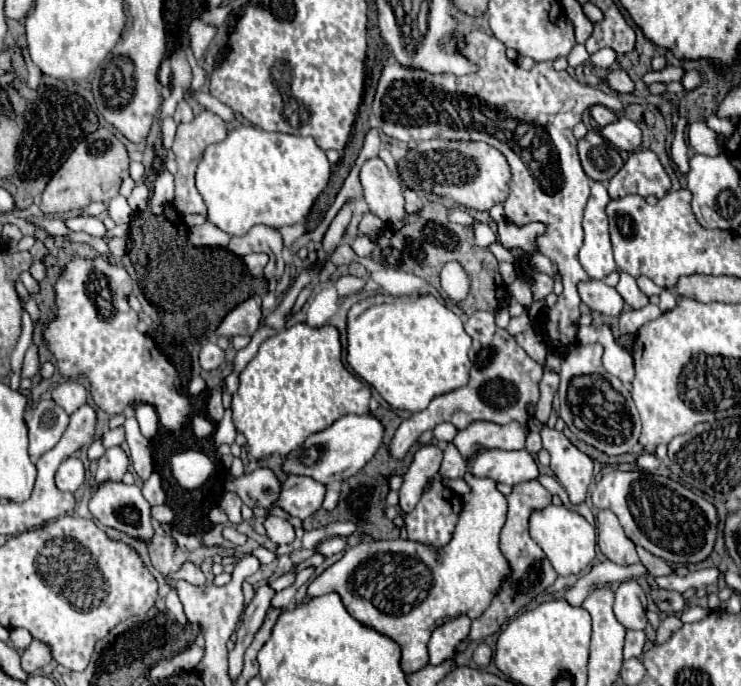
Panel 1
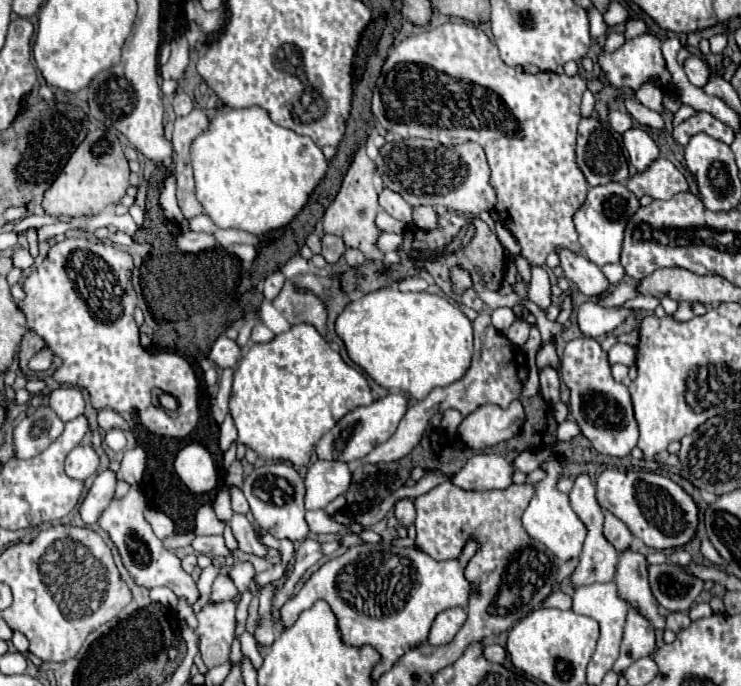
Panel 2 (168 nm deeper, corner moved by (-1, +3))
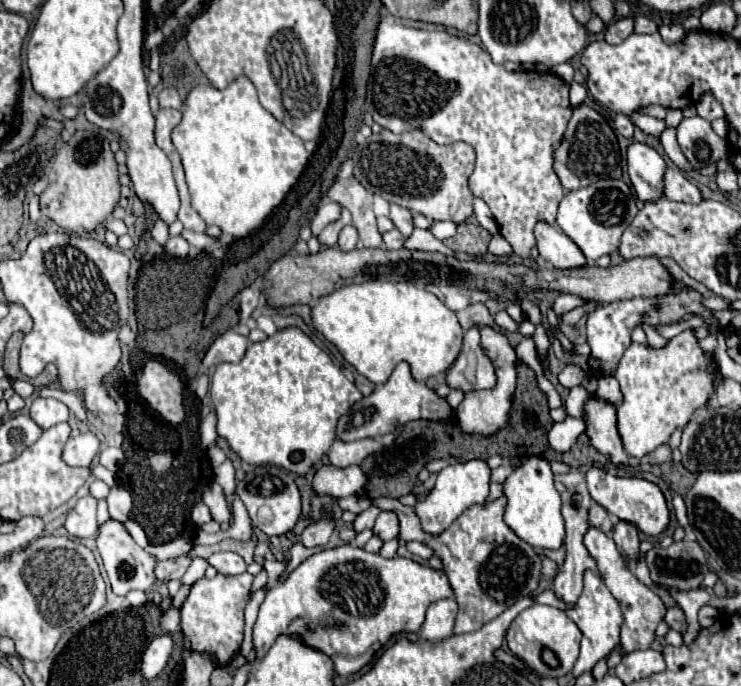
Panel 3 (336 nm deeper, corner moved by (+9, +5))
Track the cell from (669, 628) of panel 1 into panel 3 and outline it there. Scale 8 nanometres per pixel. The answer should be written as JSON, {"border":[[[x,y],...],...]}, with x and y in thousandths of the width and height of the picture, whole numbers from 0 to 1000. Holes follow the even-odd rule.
{"border":[[[915,883],[901,886],[896,907],[899,907],[899,910],[907,915],[907,918],[912,918],[912,921],[918,921],[918,924],[923,924],[923,921],[926,921],[926,904],[923,904],[923,892],[920,892]]]}

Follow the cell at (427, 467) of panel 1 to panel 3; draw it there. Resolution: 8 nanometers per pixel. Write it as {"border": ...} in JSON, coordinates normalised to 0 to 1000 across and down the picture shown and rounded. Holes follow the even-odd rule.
{"border":[[[513,746],[507,755],[507,764],[502,770],[502,776],[513,784],[513,787],[529,787],[537,784],[537,773],[540,773],[540,761],[534,758],[532,746]]]}

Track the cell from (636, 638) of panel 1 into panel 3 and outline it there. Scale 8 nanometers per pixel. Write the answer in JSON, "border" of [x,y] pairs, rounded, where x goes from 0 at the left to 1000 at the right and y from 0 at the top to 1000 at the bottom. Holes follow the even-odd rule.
{"border":[[[796,767],[796,773],[788,781],[788,793],[791,793],[794,805],[802,810],[802,816],[807,819],[807,834],[815,843],[821,860],[837,878],[839,895],[842,895],[842,907],[837,913],[837,948],[826,948],[826,953],[821,956],[821,974],[829,974],[842,953],[850,953],[850,950],[858,950],[858,948],[874,948],[877,945],[877,939],[883,933],[883,918],[896,904],[899,886],[896,886],[891,869],[883,860],[877,860],[872,851],[866,851],[850,834],[845,816],[839,813],[839,808],[831,799],[829,787],[821,784],[821,778],[815,778],[815,776],[810,776],[810,773],[804,773],[804,770]]]}

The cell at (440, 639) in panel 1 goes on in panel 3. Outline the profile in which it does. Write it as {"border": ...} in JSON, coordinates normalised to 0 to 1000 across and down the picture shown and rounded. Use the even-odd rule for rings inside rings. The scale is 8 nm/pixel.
{"border":[[[613,872],[591,875],[575,889],[575,904],[567,915],[567,930],[575,936],[594,936],[610,924],[618,880]]]}

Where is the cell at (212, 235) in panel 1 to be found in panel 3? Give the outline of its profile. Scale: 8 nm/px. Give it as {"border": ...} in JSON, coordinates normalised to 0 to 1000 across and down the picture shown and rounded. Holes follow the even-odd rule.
{"border":[[[235,344],[235,347],[229,347],[229,350],[224,353],[221,362],[224,362],[227,370],[232,370],[232,373],[238,373],[238,376],[248,376],[248,373],[254,373],[256,356],[254,356],[246,344]]]}

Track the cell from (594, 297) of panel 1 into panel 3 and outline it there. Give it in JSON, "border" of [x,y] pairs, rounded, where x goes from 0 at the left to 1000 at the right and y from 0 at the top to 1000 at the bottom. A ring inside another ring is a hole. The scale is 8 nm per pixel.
{"border":[[[726,324],[721,332],[726,367],[729,373],[745,385],[750,394],[767,394],[767,391],[788,391],[794,388],[788,370],[783,362],[753,332]]]}

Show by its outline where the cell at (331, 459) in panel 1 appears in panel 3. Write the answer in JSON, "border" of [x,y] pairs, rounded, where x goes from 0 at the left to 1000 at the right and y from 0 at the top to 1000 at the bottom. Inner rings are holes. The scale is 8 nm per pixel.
{"border":[[[540,528],[532,536],[524,557],[510,560],[497,580],[489,580],[464,606],[459,606],[459,612],[453,618],[453,638],[464,641],[464,644],[489,641],[489,638],[532,630],[537,621],[548,618],[551,612],[572,609],[572,612],[602,615],[602,612],[607,612],[607,603],[610,603],[610,598],[607,598],[605,586],[599,580],[591,580],[588,571],[580,569],[572,557],[561,557],[553,545],[553,534],[548,528]]]}

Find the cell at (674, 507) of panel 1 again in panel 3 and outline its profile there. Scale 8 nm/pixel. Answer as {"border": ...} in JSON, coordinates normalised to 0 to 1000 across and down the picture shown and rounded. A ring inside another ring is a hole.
{"border":[[[804,679],[791,688],[791,703],[794,703],[796,726],[802,732],[807,732],[818,746],[831,752],[834,758],[848,758],[848,764],[858,764],[858,770],[874,784],[885,784],[901,770],[904,743],[893,714],[883,703],[856,694],[829,694],[815,682],[804,682]]]}

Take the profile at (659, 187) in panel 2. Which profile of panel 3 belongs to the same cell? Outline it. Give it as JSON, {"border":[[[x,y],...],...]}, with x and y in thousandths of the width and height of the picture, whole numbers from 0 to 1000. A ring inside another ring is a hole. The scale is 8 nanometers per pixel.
{"border":[[[899,245],[896,251],[896,268],[893,268],[893,283],[901,292],[915,292],[915,294],[945,294],[947,283],[945,277],[926,262],[926,257],[915,248]]]}

